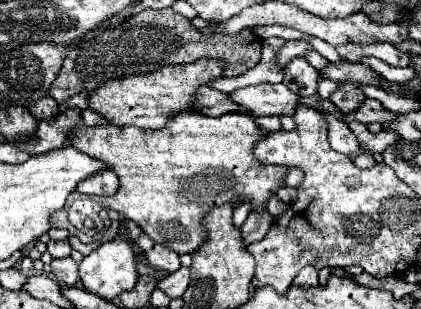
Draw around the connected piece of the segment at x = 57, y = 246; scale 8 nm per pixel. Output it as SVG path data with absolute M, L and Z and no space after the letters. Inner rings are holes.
M49 239L47 243L47 251L51 253L51 257L67 257L71 253L71 245L69 241L55 241L55 239Z

